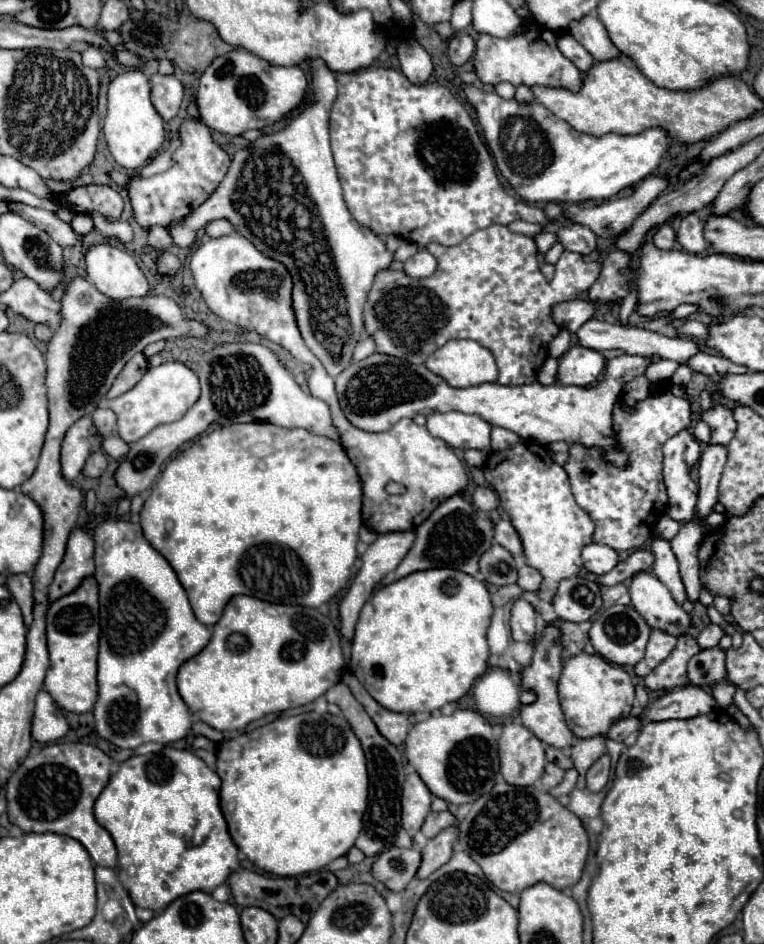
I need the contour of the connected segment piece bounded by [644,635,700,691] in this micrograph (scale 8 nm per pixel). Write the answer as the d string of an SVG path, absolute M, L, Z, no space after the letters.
M682 635L678 637L678 643L674 647L674 651L652 669L652 673L646 675L646 687L652 691L658 689L674 689L674 687L682 687L688 683L686 677L686 663L688 663L688 655L696 655L696 651L700 651L698 643L694 637L690 635Z

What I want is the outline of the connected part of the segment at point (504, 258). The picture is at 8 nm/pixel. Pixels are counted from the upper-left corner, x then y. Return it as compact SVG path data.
M492 225L474 231L456 247L442 247L442 259L438 261L436 271L426 279L412 279L402 271L380 271L364 307L364 325L376 341L376 351L384 351L386 355L396 355L408 363L422 365L424 359L448 339L472 339L496 357L500 371L498 383L532 383L540 365L548 357L548 343L560 331L560 327L556 327L550 317L552 305L576 299L600 275L600 263L584 261L580 253L564 251L556 263L554 277L546 279L538 267L536 255L538 247L532 239L508 231L504 225Z

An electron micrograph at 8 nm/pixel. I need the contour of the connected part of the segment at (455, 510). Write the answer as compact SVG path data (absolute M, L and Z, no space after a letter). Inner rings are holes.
M462 495L446 499L432 511L432 515L416 529L416 541L406 553L402 563L396 567L394 577L402 579L416 571L426 571L434 567L450 567L464 571L468 575L478 575L478 559L492 545L492 521L486 519L470 501Z

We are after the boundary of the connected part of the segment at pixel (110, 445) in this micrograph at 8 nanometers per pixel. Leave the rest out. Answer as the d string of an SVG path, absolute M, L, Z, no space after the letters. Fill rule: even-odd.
M114 435L114 441L102 441L102 449L114 459L122 459L128 453L130 445L126 441L120 441L118 435Z

